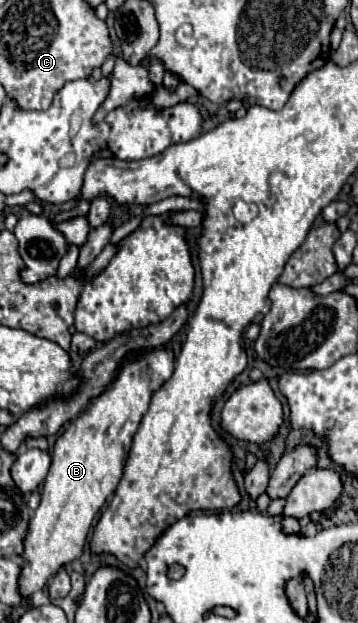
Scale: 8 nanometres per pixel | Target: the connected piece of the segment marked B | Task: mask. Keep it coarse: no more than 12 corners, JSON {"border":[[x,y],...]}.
{"border":[[174,356],[128,360],[56,440],[20,594],[82,554]]}

